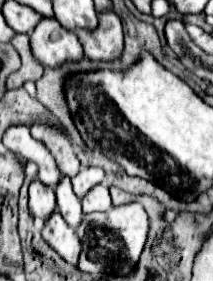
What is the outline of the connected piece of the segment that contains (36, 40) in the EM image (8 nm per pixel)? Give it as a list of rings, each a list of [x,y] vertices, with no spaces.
[[[42,18],[30,34],[32,54],[44,68],[60,68],[66,62],[84,60],[84,50],[74,32],[66,32],[56,20]]]

